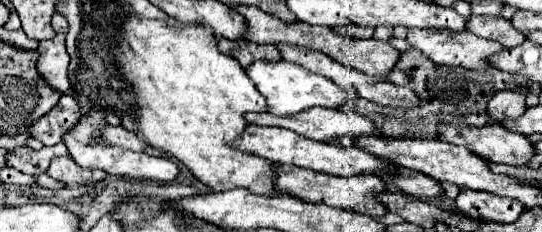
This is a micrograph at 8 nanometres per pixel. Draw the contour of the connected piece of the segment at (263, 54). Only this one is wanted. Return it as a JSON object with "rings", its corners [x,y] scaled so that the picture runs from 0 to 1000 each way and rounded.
{"rings":[[[406,164],[402,172],[402,216],[410,233],[421,233],[421,241],[435,250],[446,293],[458,293],[461,276],[469,276],[476,259],[513,267],[520,250],[520,233],[517,233],[517,216],[509,198],[498,198],[498,190],[491,190],[491,198],[487,190],[469,190],[469,181],[458,181],[458,172],[428,181],[428,172]]]}

